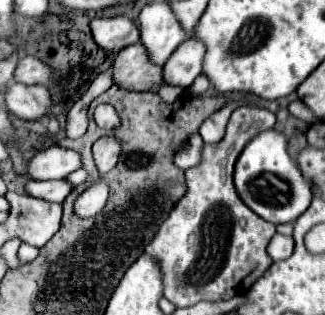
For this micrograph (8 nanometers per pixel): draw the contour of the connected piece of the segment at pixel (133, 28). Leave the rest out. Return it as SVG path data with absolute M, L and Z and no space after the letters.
M127 16L115 18L91 18L89 22L93 40L107 52L119 52L139 42L139 28Z

